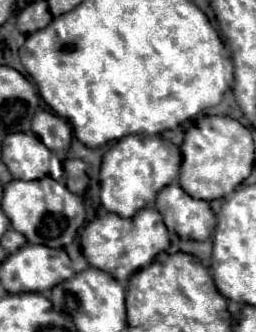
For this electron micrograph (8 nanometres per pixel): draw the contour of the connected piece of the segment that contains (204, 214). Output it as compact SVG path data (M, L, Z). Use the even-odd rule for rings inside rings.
M179 183L163 187L157 195L155 207L163 215L167 229L181 239L205 241L213 235L215 213L209 203L189 197Z

